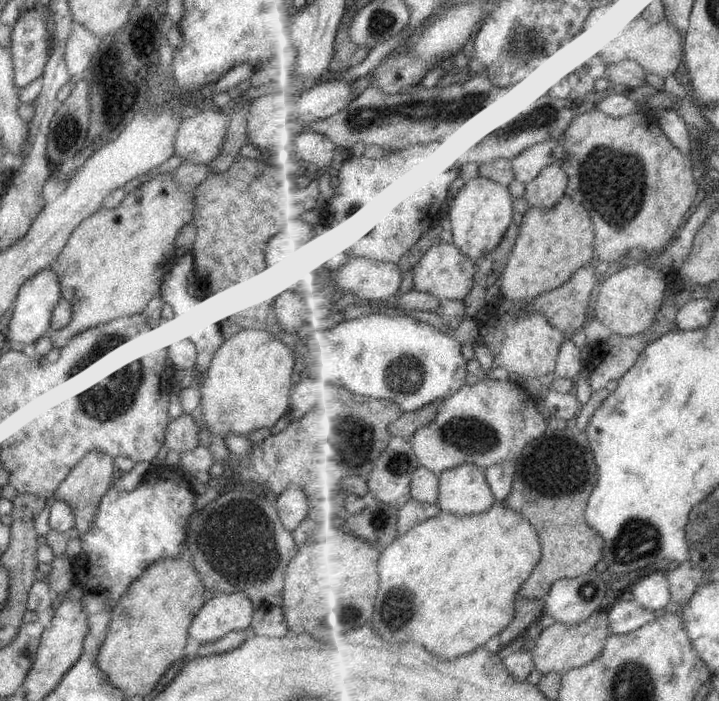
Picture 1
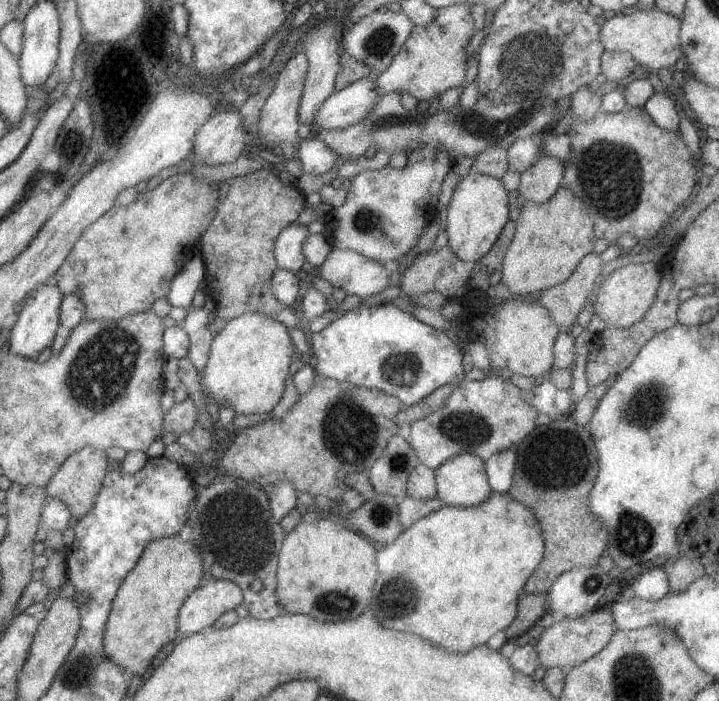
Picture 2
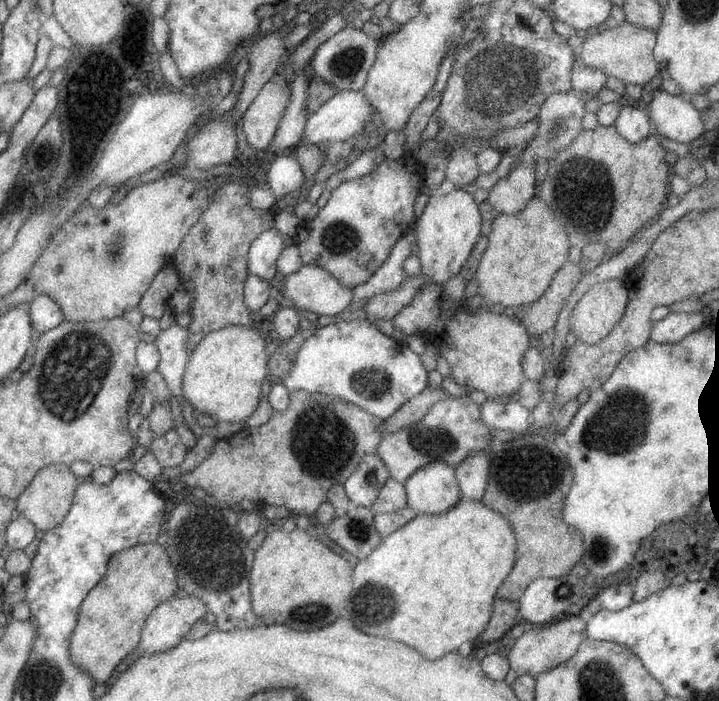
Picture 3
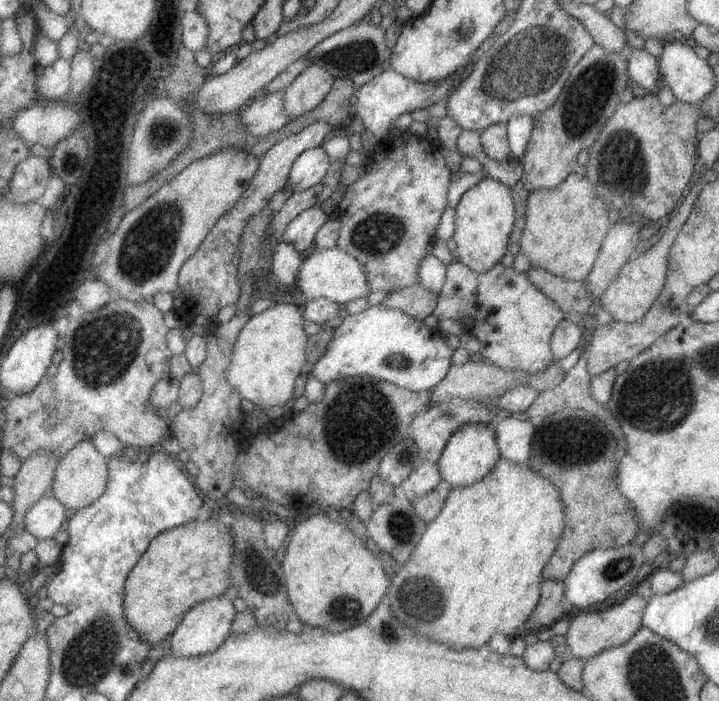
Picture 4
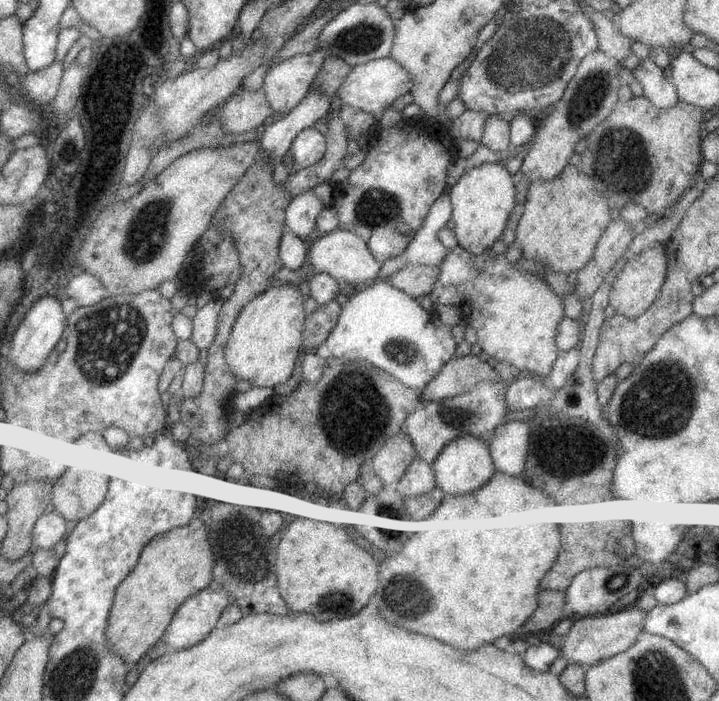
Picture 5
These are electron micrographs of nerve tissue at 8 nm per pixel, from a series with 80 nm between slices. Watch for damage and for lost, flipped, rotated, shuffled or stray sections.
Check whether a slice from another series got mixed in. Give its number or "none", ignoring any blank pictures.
none

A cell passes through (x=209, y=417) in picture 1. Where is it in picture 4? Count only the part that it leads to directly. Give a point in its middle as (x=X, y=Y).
(x=269, y=353)

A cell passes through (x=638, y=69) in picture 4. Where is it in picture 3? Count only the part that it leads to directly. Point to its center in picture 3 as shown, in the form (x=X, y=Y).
(x=632, y=124)

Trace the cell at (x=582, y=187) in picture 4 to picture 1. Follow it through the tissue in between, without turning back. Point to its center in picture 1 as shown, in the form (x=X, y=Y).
(x=552, y=243)

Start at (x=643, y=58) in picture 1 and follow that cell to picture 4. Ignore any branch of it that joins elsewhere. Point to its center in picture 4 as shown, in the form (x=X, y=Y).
(x=660, y=11)

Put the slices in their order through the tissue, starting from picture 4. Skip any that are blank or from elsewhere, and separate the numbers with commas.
4, 5, 3, 2, 1

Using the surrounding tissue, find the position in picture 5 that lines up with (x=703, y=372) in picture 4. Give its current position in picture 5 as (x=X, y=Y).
(x=708, y=373)

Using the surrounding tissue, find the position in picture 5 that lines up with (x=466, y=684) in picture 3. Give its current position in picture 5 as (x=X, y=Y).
(x=501, y=679)

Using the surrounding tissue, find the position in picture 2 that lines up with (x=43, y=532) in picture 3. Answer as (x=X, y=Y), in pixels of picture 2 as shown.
(x=78, y=517)

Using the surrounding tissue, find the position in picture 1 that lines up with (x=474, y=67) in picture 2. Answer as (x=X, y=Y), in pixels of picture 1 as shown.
(x=467, y=54)

